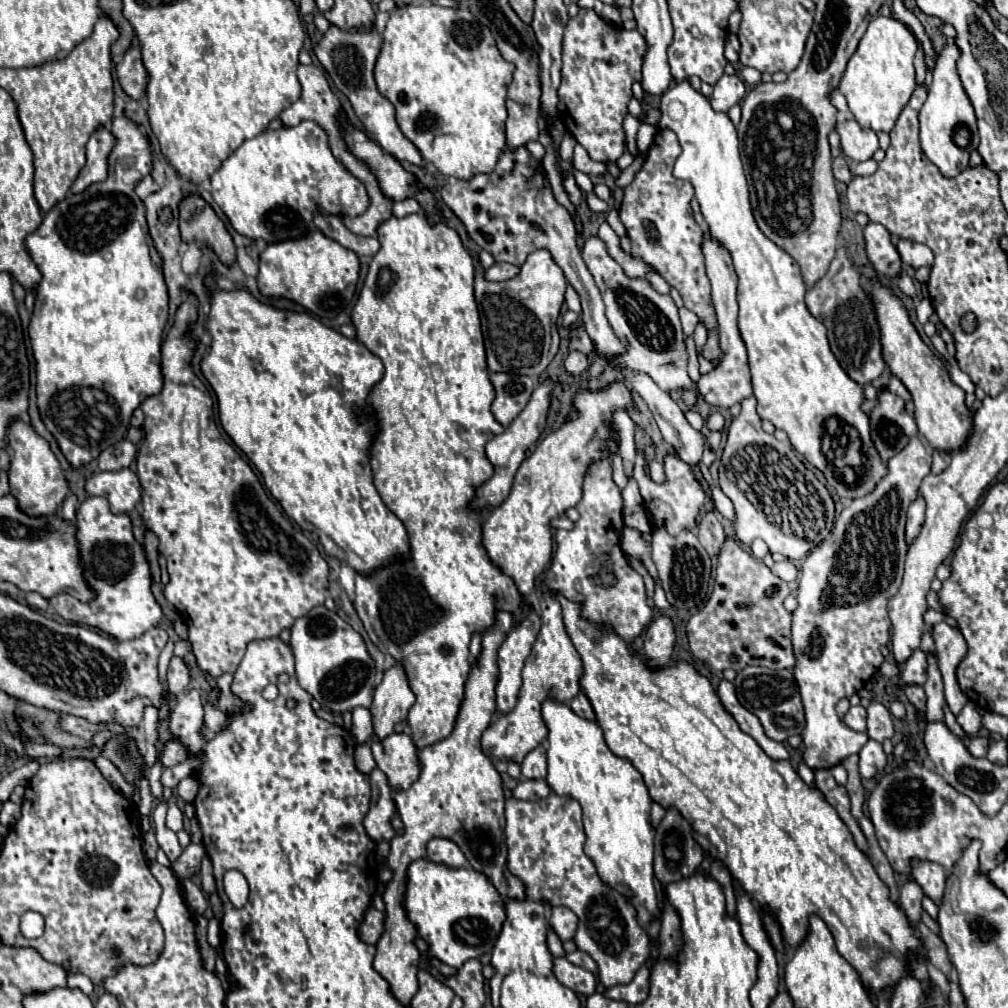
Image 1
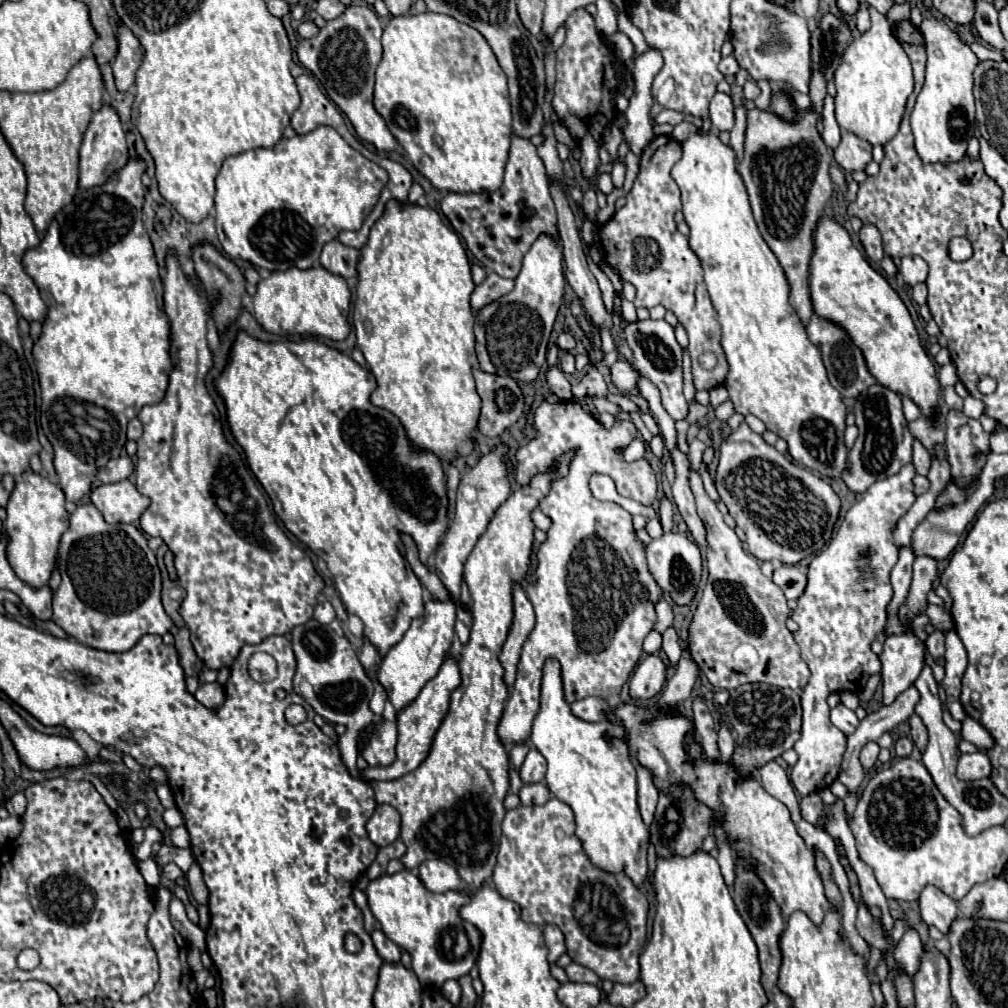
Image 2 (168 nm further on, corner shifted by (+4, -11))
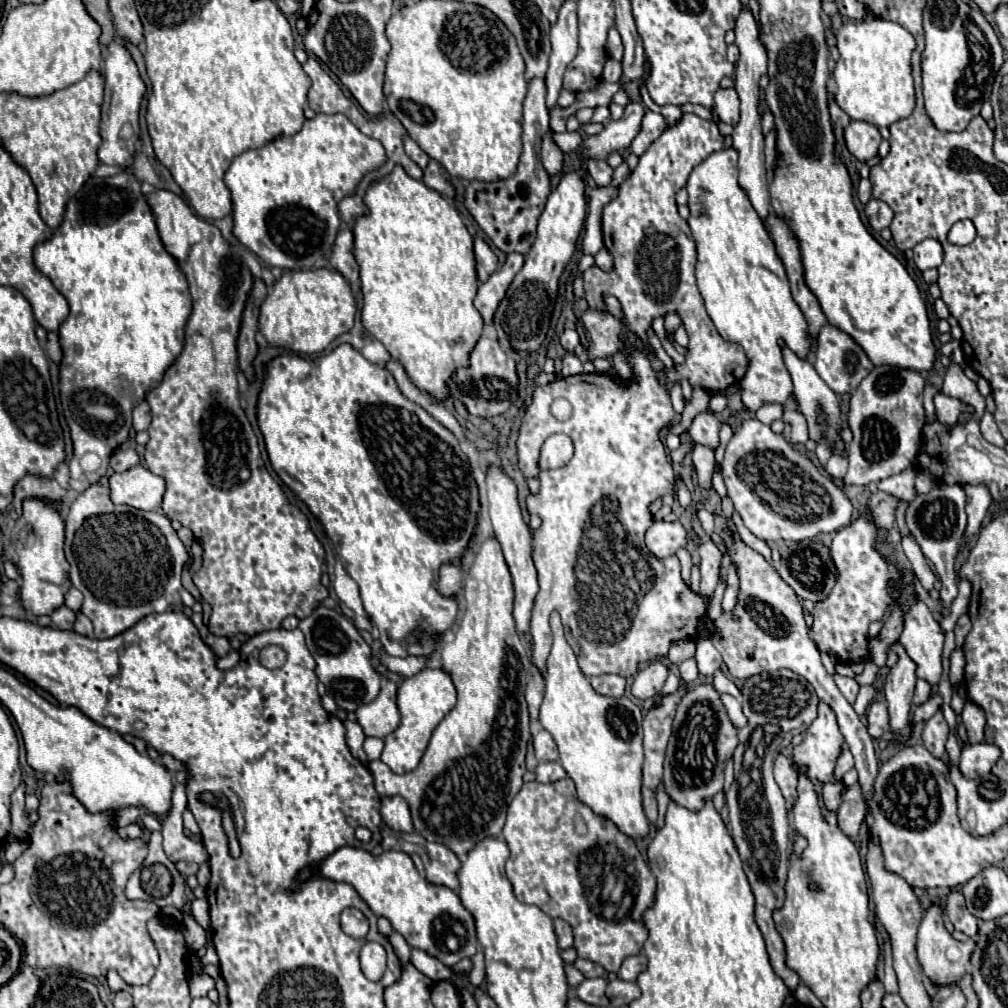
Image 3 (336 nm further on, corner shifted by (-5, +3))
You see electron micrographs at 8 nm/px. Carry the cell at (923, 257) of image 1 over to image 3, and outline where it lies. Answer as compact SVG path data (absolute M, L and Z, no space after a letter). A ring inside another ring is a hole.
M928 238L922 240L920 244L914 246L914 262L920 270L928 270L928 268L938 268L942 262L942 246L940 242Z

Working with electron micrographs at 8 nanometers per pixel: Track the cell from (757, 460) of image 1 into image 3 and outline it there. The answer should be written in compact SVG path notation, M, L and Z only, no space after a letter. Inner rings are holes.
M756 418L744 420L742 426L734 432L730 444L726 446L726 454L722 460L722 478L728 488L728 496L734 502L734 508L742 516L746 528L760 540L776 542L776 540L812 540L822 532L834 532L842 526L848 526L852 516L852 502L846 496L844 488L836 484L830 476L820 472L820 468L808 458L808 454L798 452L782 434L772 432L768 424L762 424Z

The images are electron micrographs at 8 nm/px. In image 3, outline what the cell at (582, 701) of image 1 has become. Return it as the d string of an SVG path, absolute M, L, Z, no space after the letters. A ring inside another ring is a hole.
M604 674L604 676L594 676L590 678L592 688L602 694L602 696L610 696L610 698L620 698L624 696L624 686L626 680L616 676L616 674Z

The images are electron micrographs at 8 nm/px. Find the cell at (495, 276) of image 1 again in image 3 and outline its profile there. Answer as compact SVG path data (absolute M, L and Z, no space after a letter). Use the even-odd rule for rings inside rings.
M508 254L504 266L500 270L496 270L486 282L482 282L478 286L478 292L476 292L476 298L474 298L474 306L478 308L478 312L482 314L482 318L486 322L492 320L492 314L496 312L496 306L504 298L508 284L512 282L514 274L522 268L522 264L524 264L524 256L522 254Z

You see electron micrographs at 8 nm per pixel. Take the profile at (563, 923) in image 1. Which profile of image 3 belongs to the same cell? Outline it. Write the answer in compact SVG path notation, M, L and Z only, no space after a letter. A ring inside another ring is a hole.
M554 918L554 928L556 928L556 936L558 936L558 944L562 950L570 948L574 942L574 932L570 928L568 922L564 922L562 918Z

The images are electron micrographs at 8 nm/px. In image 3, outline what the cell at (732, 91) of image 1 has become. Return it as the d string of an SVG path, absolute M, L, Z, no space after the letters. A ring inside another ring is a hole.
M720 88L714 94L714 112L722 122L736 126L736 122L740 120L740 98L734 88Z

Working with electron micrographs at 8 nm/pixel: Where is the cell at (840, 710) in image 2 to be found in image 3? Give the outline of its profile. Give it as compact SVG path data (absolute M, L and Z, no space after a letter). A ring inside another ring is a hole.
M834 676L834 682L836 682L836 686L840 688L840 692L844 694L844 698L850 702L850 704L854 704L856 702L856 696L858 696L858 690L860 690L860 686L858 686L858 682L854 680L854 678L844 678L844 676Z

